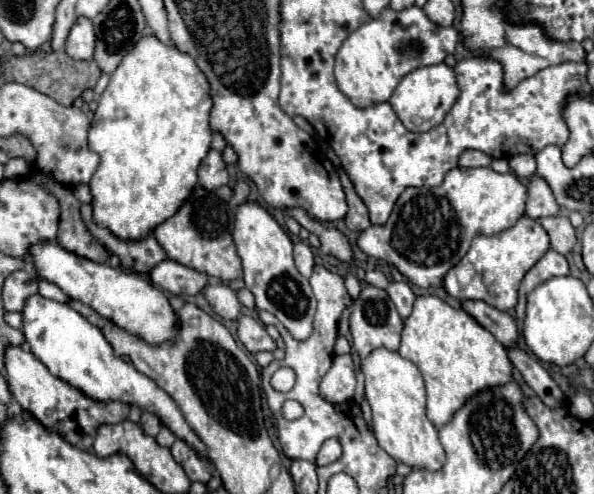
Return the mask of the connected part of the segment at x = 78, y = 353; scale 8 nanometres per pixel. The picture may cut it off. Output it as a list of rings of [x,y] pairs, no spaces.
[[[34,294],[26,300],[22,310],[22,324],[24,324],[24,338],[30,346],[30,352],[58,378],[70,382],[70,386],[78,386],[90,398],[98,398],[100,402],[108,402],[110,398],[122,398],[122,402],[138,404],[144,410],[154,412],[164,426],[168,426],[178,438],[190,442],[198,454],[206,456],[206,446],[194,434],[194,430],[182,418],[182,412],[174,404],[174,400],[150,382],[144,374],[140,374],[132,364],[124,362],[120,356],[114,354],[112,346],[106,342],[104,334],[82,318],[74,308],[68,304],[60,304],[56,300],[46,300],[40,294]]]

